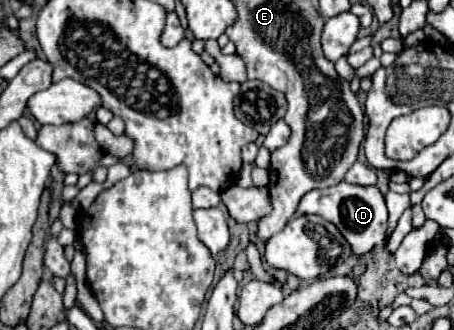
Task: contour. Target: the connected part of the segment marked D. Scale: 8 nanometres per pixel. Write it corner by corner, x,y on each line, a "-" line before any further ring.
339,182
329,188
317,188
307,192
297,208
299,214
317,214
337,226
337,230
343,234
343,238
349,242
355,256
369,254
377,244
385,242
385,230
387,230
387,206
385,198
379,192
377,186
359,186
349,182

